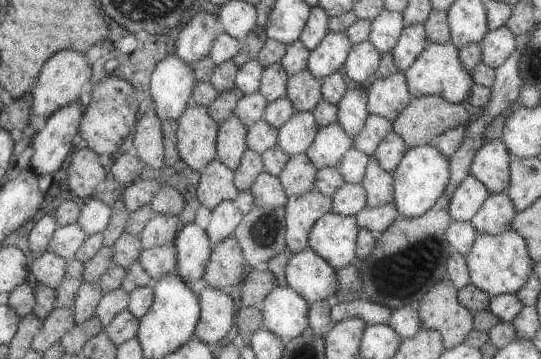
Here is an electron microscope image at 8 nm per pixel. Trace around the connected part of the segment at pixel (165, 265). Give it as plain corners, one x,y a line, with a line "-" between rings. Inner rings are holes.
171,244
143,248
136,260
151,281
172,272
176,263
176,252

